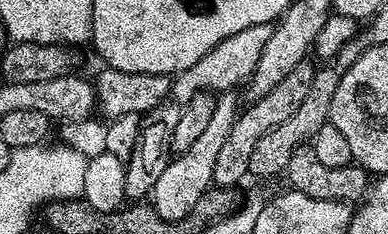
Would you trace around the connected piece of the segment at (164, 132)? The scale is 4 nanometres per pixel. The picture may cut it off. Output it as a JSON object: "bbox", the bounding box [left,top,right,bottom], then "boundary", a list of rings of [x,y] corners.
{"bbox":[125,23,274,201],"boundary":[[[269,23],[237,31],[236,34],[223,39],[221,43],[213,47],[213,50],[209,51],[204,58],[199,59],[193,67],[174,76],[169,96],[171,102],[164,102],[142,116],[137,143],[125,163],[127,166],[125,191],[128,200],[141,201],[150,196],[158,176],[168,166],[173,155],[171,148],[173,128],[176,127],[180,118],[181,107],[191,102],[197,93],[230,92],[249,81],[252,74],[255,73],[257,62],[261,59],[261,53],[271,38],[273,29],[274,24]]]}

